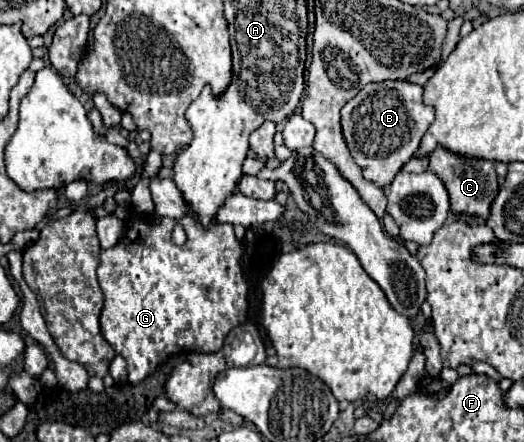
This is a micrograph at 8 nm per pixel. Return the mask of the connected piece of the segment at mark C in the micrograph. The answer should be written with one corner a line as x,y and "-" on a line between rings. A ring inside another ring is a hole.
437,148
429,158
429,170
443,180
443,184
449,192
453,214
469,214
469,216
479,216
479,218
485,218
485,220
489,218
491,202
495,200
495,194
497,194
497,188
499,188
495,162
465,158
465,156
451,154
443,148

